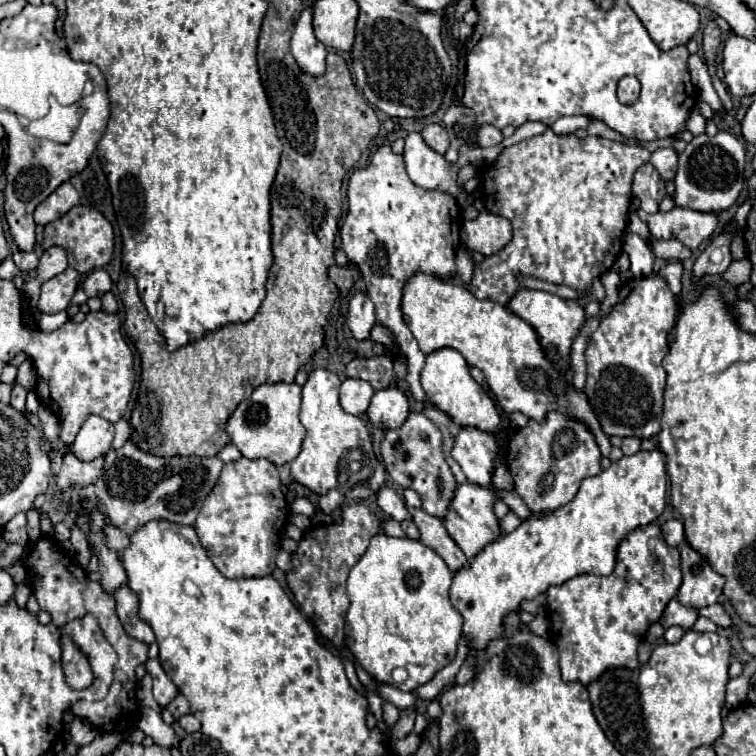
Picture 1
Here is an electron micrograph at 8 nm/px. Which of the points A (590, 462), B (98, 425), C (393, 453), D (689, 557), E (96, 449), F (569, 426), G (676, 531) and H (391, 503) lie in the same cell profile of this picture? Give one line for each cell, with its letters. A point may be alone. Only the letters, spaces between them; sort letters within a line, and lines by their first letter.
A F
B E
C
D
G
H

